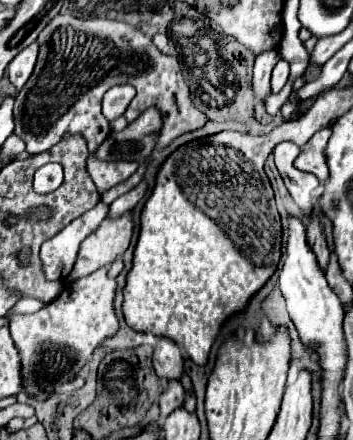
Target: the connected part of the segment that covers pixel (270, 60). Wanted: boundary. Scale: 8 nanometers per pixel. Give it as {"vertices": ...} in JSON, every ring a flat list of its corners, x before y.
{"vertices":[[271,50,271,52,265,52,263,56,257,56,257,58,255,58,253,90,255,90,255,96,257,96,259,102,263,102,263,100,271,94,271,88,269,88,271,70,273,70,273,66,275,66,279,60,281,60,279,50]]}

